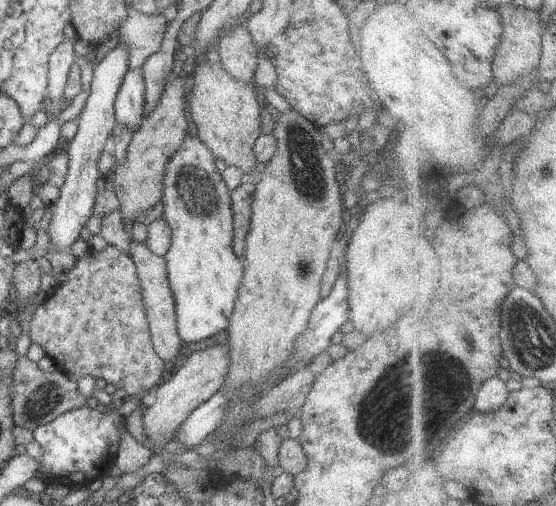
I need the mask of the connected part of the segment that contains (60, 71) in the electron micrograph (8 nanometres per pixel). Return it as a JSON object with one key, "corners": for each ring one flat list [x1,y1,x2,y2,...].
{"corners":[[66,39,60,43,49,56,48,71,48,101,56,103,64,95,64,89,68,80,71,65,76,62,74,45]]}

